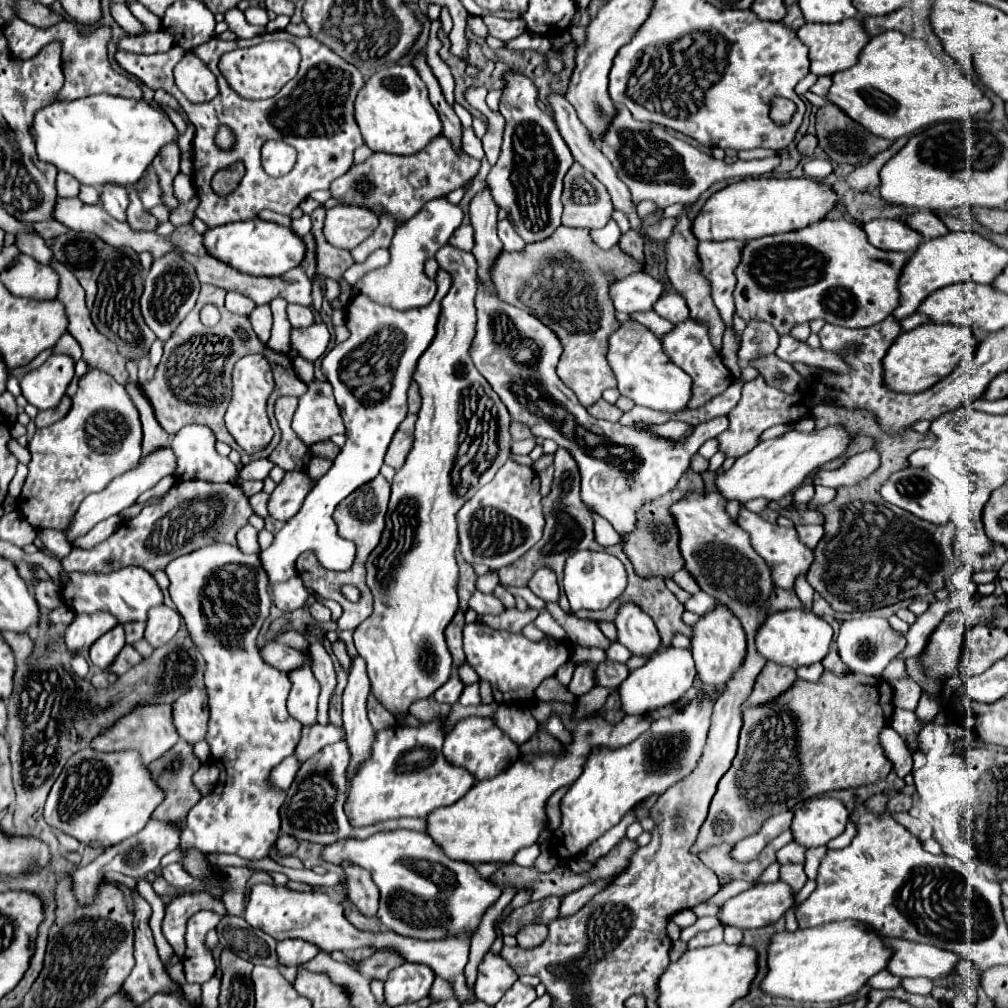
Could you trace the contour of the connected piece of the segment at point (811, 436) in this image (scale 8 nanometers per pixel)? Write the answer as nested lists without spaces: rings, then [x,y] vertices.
[[[827,426],[821,430],[815,428],[813,432],[789,430],[779,438],[759,442],[751,452],[737,458],[727,472],[717,476],[717,488],[727,500],[739,500],[739,502],[749,502],[753,498],[779,500],[797,490],[811,472],[843,456],[851,440],[853,436],[851,432],[845,430],[845,426]]]

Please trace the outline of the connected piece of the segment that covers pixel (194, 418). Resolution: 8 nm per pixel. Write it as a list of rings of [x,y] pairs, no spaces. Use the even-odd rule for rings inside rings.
[[[203,284],[201,286],[201,294],[199,300],[195,304],[195,308],[187,314],[187,318],[179,324],[179,328],[173,332],[173,336],[165,342],[163,346],[163,356],[161,362],[155,370],[155,378],[151,382],[147,382],[147,386],[143,384],[143,392],[147,394],[147,398],[151,400],[153,408],[155,408],[155,416],[157,422],[163,426],[163,430],[167,434],[175,434],[179,428],[187,426],[187,424],[205,424],[213,430],[217,442],[225,442],[229,444],[233,450],[237,450],[237,442],[233,440],[233,436],[227,432],[225,422],[223,422],[223,414],[225,408],[231,400],[231,368],[233,364],[247,356],[247,354],[263,354],[269,364],[273,366],[273,376],[275,376],[275,390],[267,402],[267,410],[269,410],[269,418],[273,422],[275,428],[275,440],[281,436],[279,428],[277,428],[277,420],[273,416],[273,404],[277,402],[277,398],[281,396],[301,396],[307,390],[307,384],[295,374],[293,362],[287,354],[277,354],[271,348],[267,348],[267,344],[263,344],[251,328],[249,316],[237,316],[231,314],[223,308],[223,298],[225,298],[225,290],[223,288],[215,288],[211,284]],[[213,302],[219,306],[221,310],[221,322],[213,328],[207,328],[201,324],[199,320],[199,310],[203,304]],[[235,326],[243,326],[249,332],[249,342],[241,342],[237,338],[237,334],[233,332]]]

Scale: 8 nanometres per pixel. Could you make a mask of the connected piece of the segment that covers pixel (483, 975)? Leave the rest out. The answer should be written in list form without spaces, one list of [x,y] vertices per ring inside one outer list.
[[[487,950],[477,968],[477,982],[473,992],[481,1002],[495,1006],[517,980],[519,976],[509,966],[509,962],[501,958],[497,952]]]

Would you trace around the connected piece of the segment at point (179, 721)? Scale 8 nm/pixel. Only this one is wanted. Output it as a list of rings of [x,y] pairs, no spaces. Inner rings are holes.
[[[205,688],[189,690],[173,704],[173,724],[179,736],[189,744],[197,744],[205,738],[207,720],[209,720],[209,706]]]

